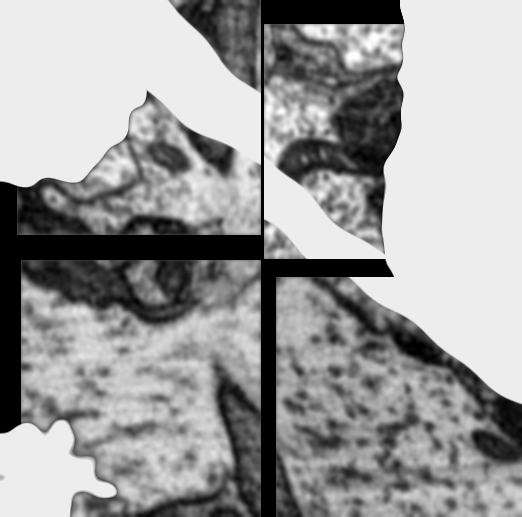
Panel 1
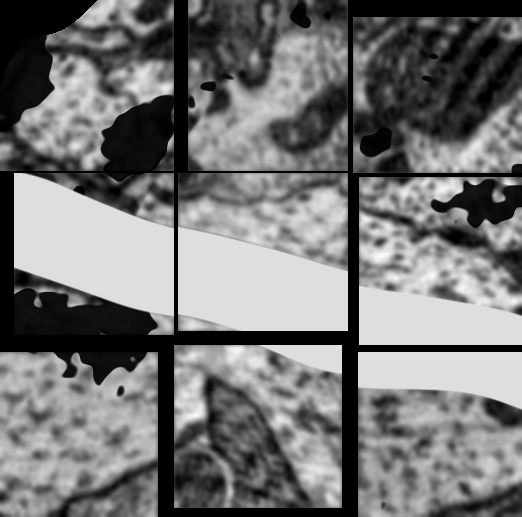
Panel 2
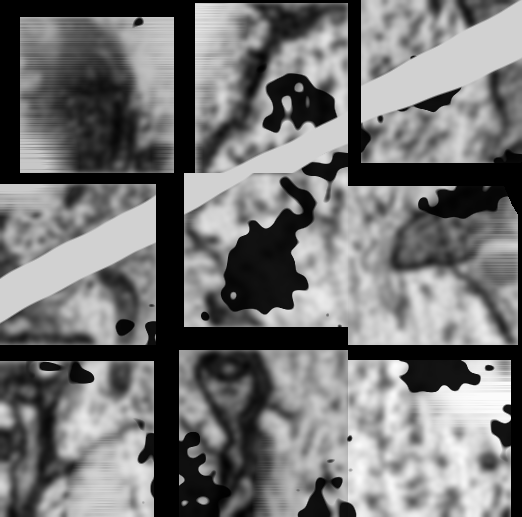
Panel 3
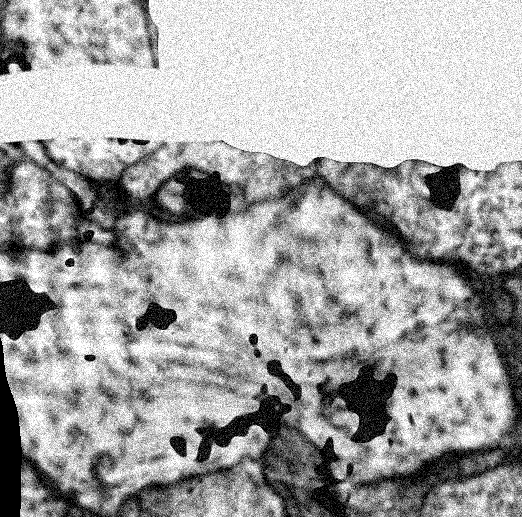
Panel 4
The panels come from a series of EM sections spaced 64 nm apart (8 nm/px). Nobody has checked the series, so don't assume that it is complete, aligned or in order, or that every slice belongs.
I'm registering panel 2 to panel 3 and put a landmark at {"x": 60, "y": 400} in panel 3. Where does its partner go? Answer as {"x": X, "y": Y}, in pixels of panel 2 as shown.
{"x": 194, "y": 61}

